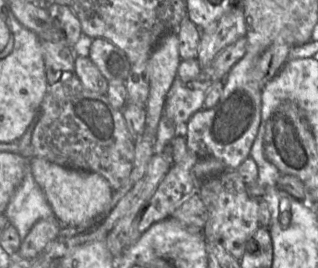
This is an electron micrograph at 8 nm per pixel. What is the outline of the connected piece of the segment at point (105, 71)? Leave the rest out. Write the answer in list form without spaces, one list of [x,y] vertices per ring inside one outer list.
[[[94,38],[89,46],[88,54],[108,83],[126,82],[132,65],[119,47],[107,39]]]

